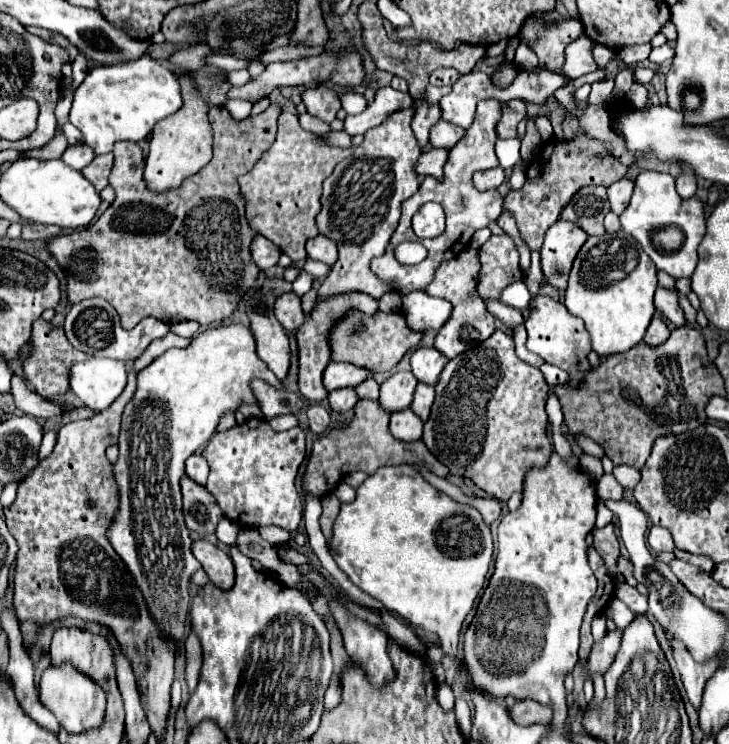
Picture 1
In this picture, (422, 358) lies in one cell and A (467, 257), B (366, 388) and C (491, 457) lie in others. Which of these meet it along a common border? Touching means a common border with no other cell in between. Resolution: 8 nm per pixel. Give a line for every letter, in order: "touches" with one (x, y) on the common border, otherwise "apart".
A: touches (441, 352)
B: apart
C: touches (441, 372)

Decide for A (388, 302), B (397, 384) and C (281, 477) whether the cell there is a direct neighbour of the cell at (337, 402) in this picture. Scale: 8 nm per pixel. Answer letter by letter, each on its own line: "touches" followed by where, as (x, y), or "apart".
A: apart
B: apart
C: apart

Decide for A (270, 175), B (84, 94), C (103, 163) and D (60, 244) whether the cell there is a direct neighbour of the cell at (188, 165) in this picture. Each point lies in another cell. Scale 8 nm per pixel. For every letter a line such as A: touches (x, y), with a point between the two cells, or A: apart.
A: apart
B: touches (177, 110)
C: apart
D: touches (190, 175)

